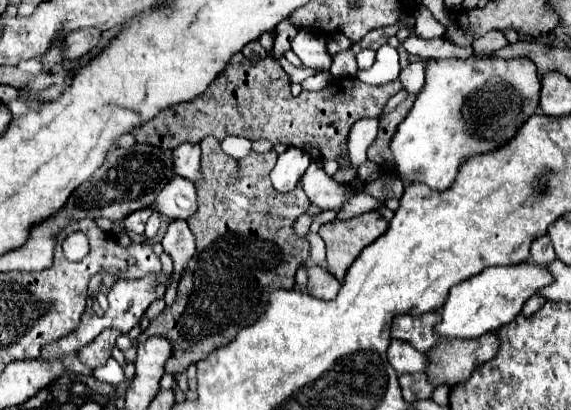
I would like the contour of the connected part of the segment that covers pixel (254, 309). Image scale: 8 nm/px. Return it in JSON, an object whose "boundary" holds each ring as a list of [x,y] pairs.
{"boundary":[[[207,136],[201,142],[203,184],[197,186],[199,208],[187,224],[197,238],[197,252],[183,272],[173,306],[153,318],[149,328],[139,334],[135,344],[123,350],[127,362],[135,364],[137,344],[151,336],[163,336],[171,344],[171,358],[165,364],[167,374],[181,374],[187,366],[207,358],[217,348],[233,342],[243,326],[251,326],[269,306],[269,294],[279,288],[295,288],[297,268],[311,256],[305,236],[295,234],[295,222],[311,206],[301,184],[291,192],[277,192],[269,172],[277,154],[251,152],[235,160],[227,156],[219,140]]]}

